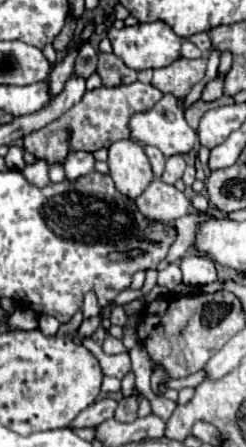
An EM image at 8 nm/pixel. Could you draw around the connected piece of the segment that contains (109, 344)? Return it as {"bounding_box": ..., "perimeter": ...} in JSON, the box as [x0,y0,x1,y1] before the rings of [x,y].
{"bounding_box":[102,332,126,354],"perimeter":[[[109,332],[107,337],[102,344],[102,348],[104,348],[104,352],[108,352],[108,354],[118,354],[118,352],[126,352],[126,348],[120,344],[120,340],[116,340],[114,336],[112,336]]]}

